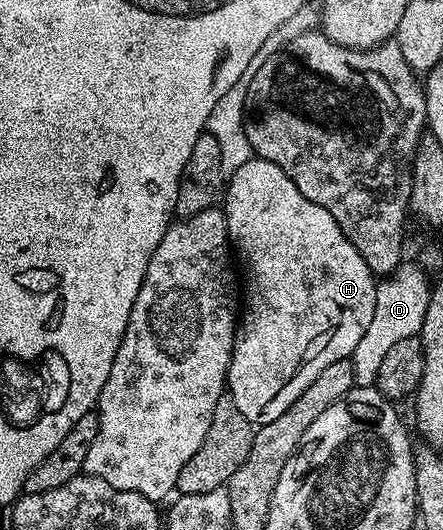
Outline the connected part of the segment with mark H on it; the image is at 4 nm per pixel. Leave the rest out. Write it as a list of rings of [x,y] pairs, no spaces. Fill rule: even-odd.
[[[253,155],[249,162],[228,174],[223,212],[229,240],[243,274],[243,308],[233,339],[227,393],[235,399],[235,407],[256,427],[283,415],[283,411],[315,383],[323,367],[351,357],[375,314],[378,282],[363,255],[359,255],[351,239],[343,235],[332,215],[319,207],[319,203],[311,203],[311,199],[291,183],[283,167],[267,159]]]

